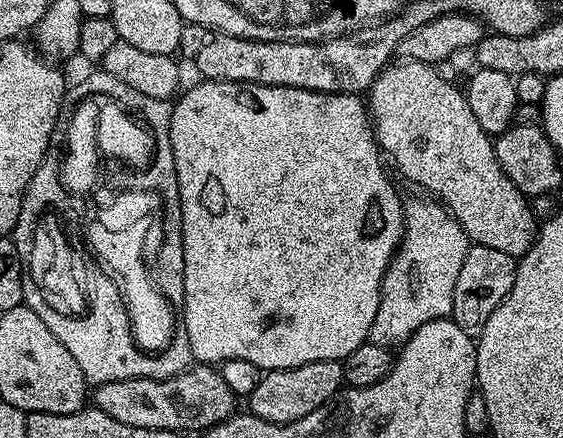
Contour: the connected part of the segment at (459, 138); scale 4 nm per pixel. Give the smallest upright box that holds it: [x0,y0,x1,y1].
[366,59,538,257]

